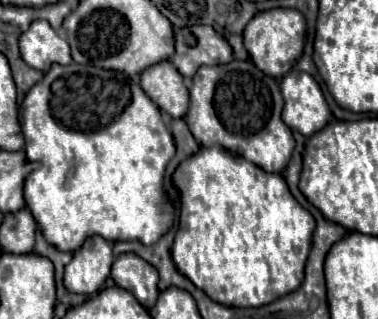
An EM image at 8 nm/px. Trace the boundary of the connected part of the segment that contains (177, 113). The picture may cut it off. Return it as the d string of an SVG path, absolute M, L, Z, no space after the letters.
M160 62L146 68L140 78L140 86L160 110L172 118L184 118L188 110L188 88L184 86L180 72L176 72L170 62Z

